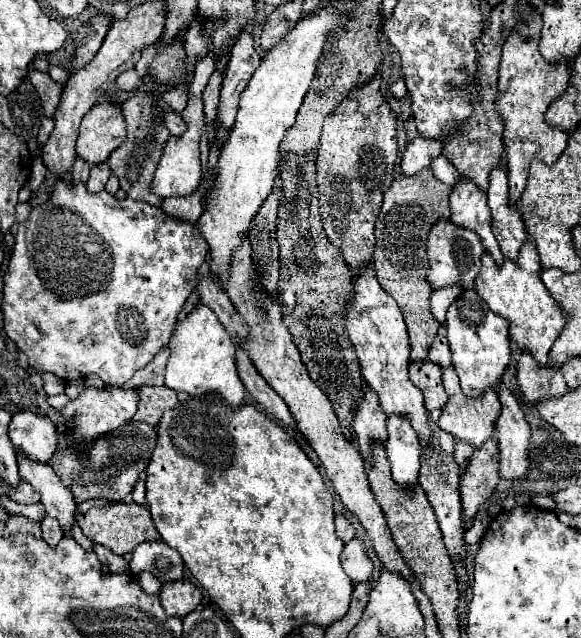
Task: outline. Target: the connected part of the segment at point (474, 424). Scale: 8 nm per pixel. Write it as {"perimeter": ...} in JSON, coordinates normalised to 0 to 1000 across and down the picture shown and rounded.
{"perimeter":[[[781,575],[764,578],[764,610],[771,616],[771,632],[761,641],[761,654],[754,657],[754,669],[775,682],[781,682],[792,691],[802,691],[816,701],[826,701],[836,688],[843,688],[850,682],[850,666],[854,657],[861,650],[861,622],[850,610],[840,610],[840,616],[833,616],[833,622],[823,625],[809,625],[795,616],[792,600],[788,600],[788,588],[781,582]]]}

